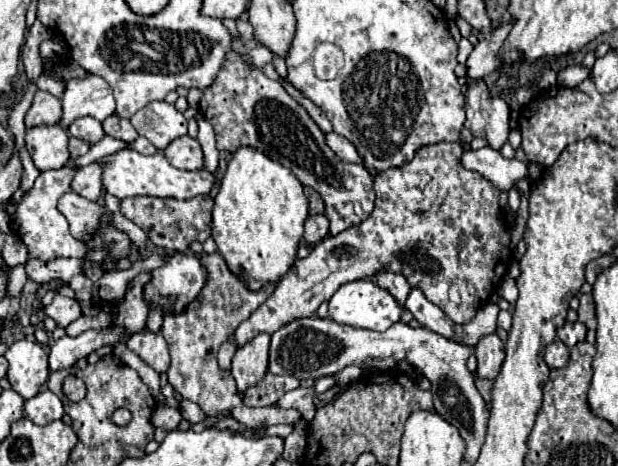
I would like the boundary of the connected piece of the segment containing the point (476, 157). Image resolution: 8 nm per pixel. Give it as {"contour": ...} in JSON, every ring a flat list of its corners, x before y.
{"contour":[[481,147,475,151,463,151,461,165,465,169,481,173,499,191,509,191,515,181,527,177,527,163,517,159,505,159,499,151,491,147]]}

